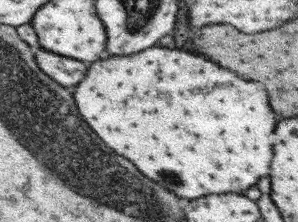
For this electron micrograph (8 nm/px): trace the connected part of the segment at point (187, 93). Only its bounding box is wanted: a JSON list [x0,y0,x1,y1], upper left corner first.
[76,46,276,199]

